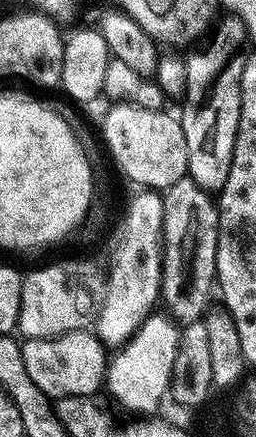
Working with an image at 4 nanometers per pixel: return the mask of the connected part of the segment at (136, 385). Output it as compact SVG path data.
M152 313L139 327L139 332L131 342L110 362L105 376L105 388L107 387L108 393L125 410L136 411L136 416L154 416L164 406L163 398L166 400L171 390L180 338L180 328L166 314Z

